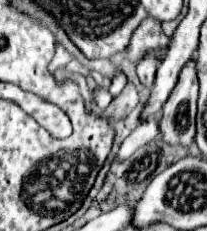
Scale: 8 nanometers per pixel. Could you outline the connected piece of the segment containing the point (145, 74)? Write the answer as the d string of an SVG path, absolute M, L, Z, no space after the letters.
M150 54L146 58L142 58L142 62L138 62L138 66L136 66L138 78L140 78L140 82L144 86L152 86L154 84L154 74L156 74L158 64L160 64L160 60L154 58L154 56L150 56Z

